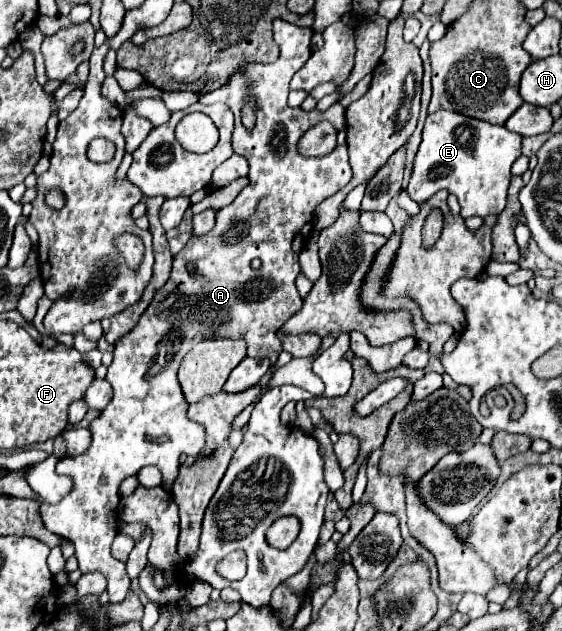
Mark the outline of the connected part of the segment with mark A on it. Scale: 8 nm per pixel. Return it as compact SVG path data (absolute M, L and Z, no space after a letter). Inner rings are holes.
M280 18L274 20L274 40L280 46L280 58L274 64L258 64L248 62L240 70L236 70L230 80L214 90L202 94L202 104L212 102L226 102L230 110L234 112L236 124L232 134L232 146L234 152L248 158L250 162L250 184L236 196L236 200L224 210L218 210L216 214L216 226L212 232L204 236L192 236L188 244L174 256L172 274L168 282L156 292L152 304L142 314L140 322L136 324L136 330L130 330L124 338L120 338L114 344L114 360L108 366L106 380L112 384L114 396L110 404L102 410L100 418L96 418L90 424L92 430L92 444L90 448L80 456L64 456L60 458L56 472L68 474L74 478L72 492L60 502L60 504L40 504L40 514L44 520L44 526L58 534L64 540L70 540L76 548L76 558L80 564L80 572L100 572L108 580L108 596L110 602L122 602L126 596L126 590L130 586L130 578L126 574L124 562L116 560L110 554L110 544L114 536L118 534L118 506L120 506L120 494L118 488L124 478L138 474L142 466L154 464L162 472L164 484L172 484L178 476L180 466L180 454L186 456L198 456L206 446L206 428L200 422L194 422L186 416L188 402L182 394L180 382L178 382L178 366L182 362L184 350L182 342L186 338L210 338L210 336L224 336L224 338L238 338L244 336L248 342L248 356L254 358L268 358L272 364L276 364L278 354L282 352L282 342L276 336L278 328L284 326L292 314L296 314L302 308L302 296L298 294L298 288L294 284L300 264L298 254L306 246L314 222L312 214L318 202L324 198L336 194L340 188L348 184L352 178L352 170L349 164L349 156L346 145L337 145L331 154L316 158L302 156L298 152L298 140L304 136L306 130L312 126L330 120L336 130L344 128L344 108L330 106L326 112L320 112L318 108L314 112L304 112L302 108L290 108L288 106L288 82L294 76L296 70L304 66L304 62L312 54L312 28L300 28L296 24L284 22ZM246 82L256 82L254 92L258 96L260 108L258 108L258 120L252 130L244 130L244 124L240 122L240 106L242 106L242 88ZM250 258L260 258L262 266L254 270L250 266Z

